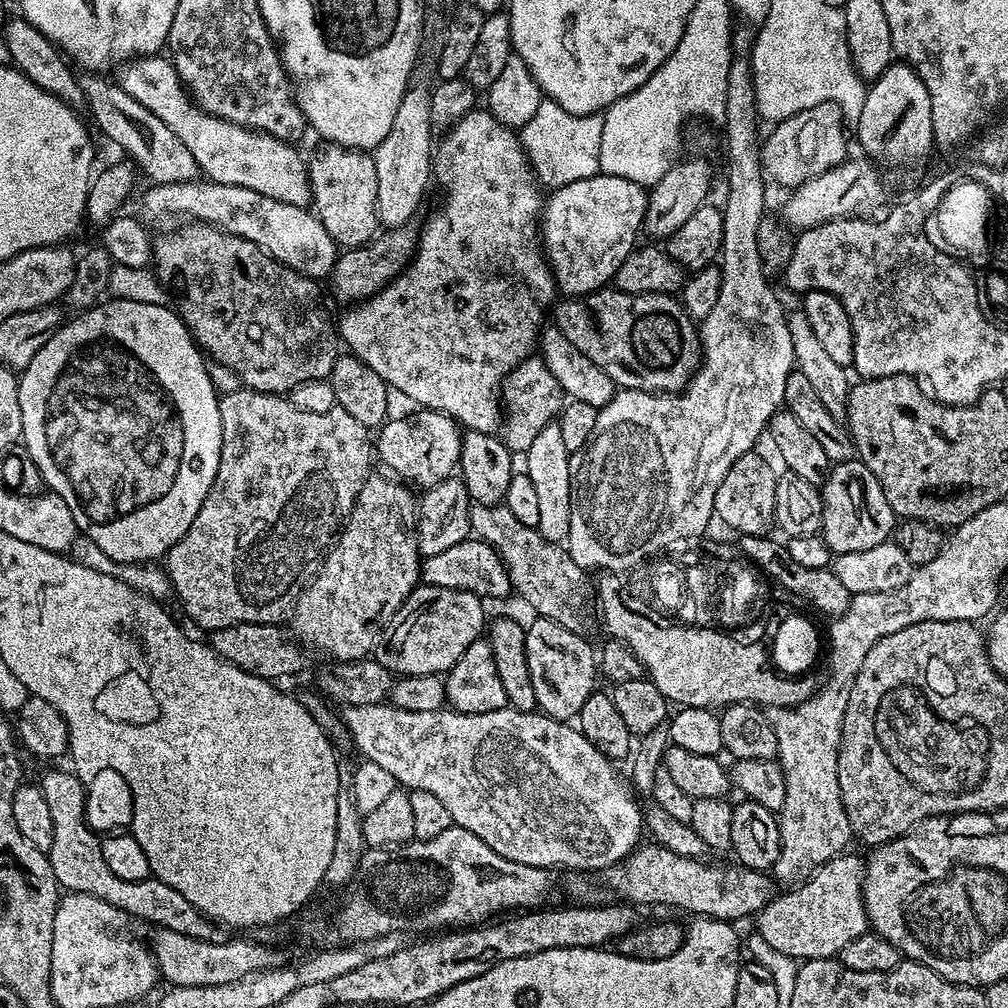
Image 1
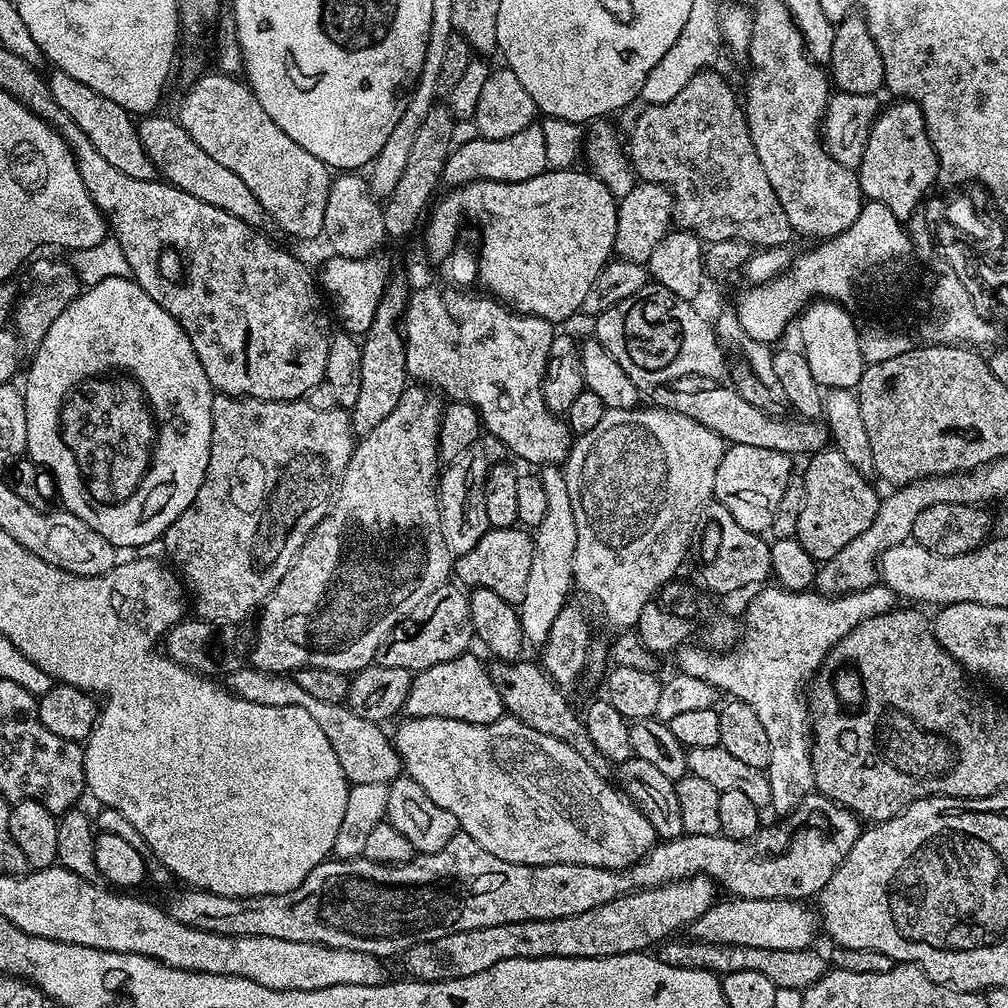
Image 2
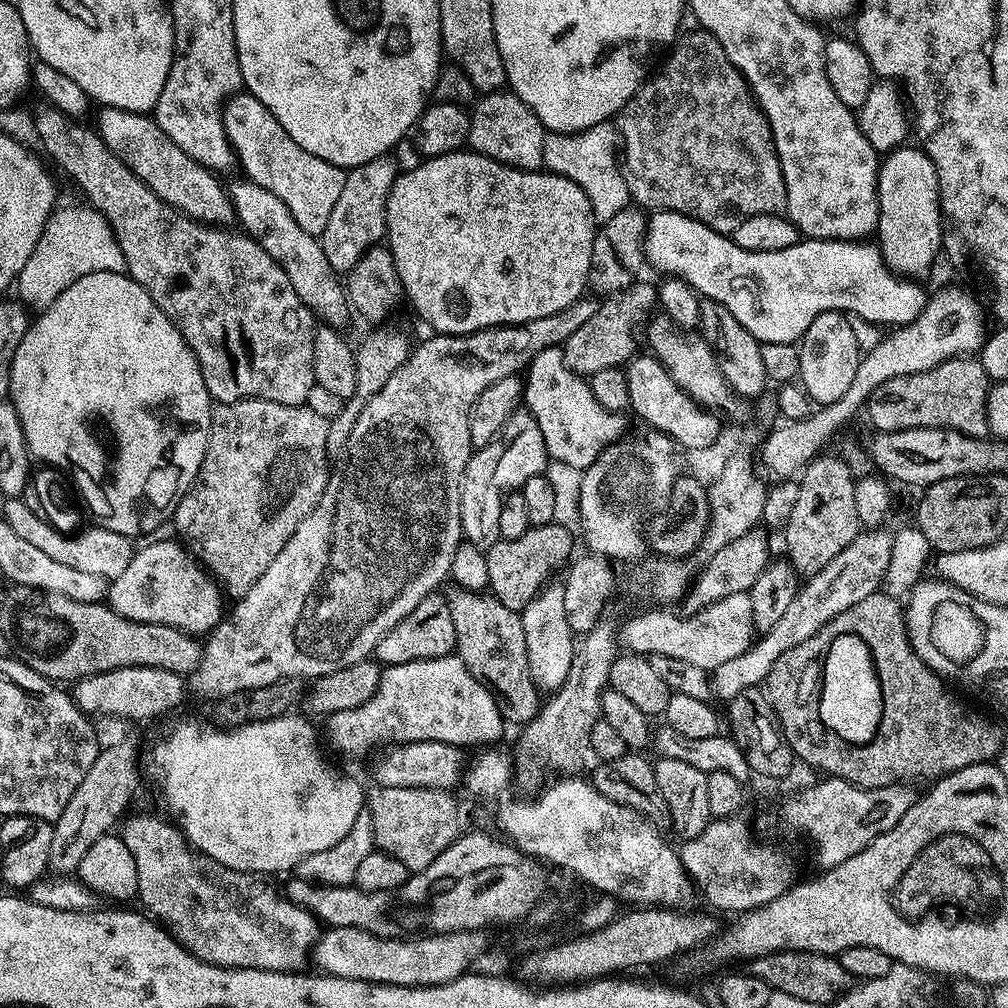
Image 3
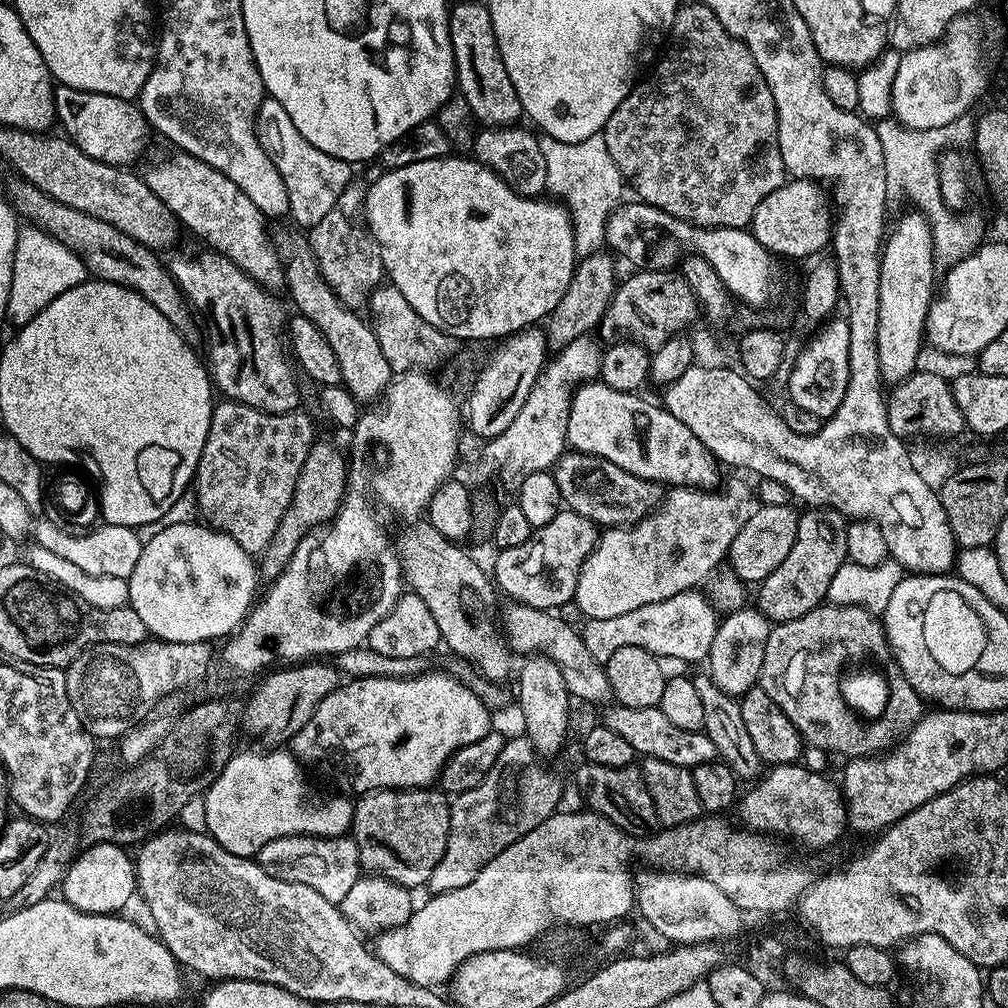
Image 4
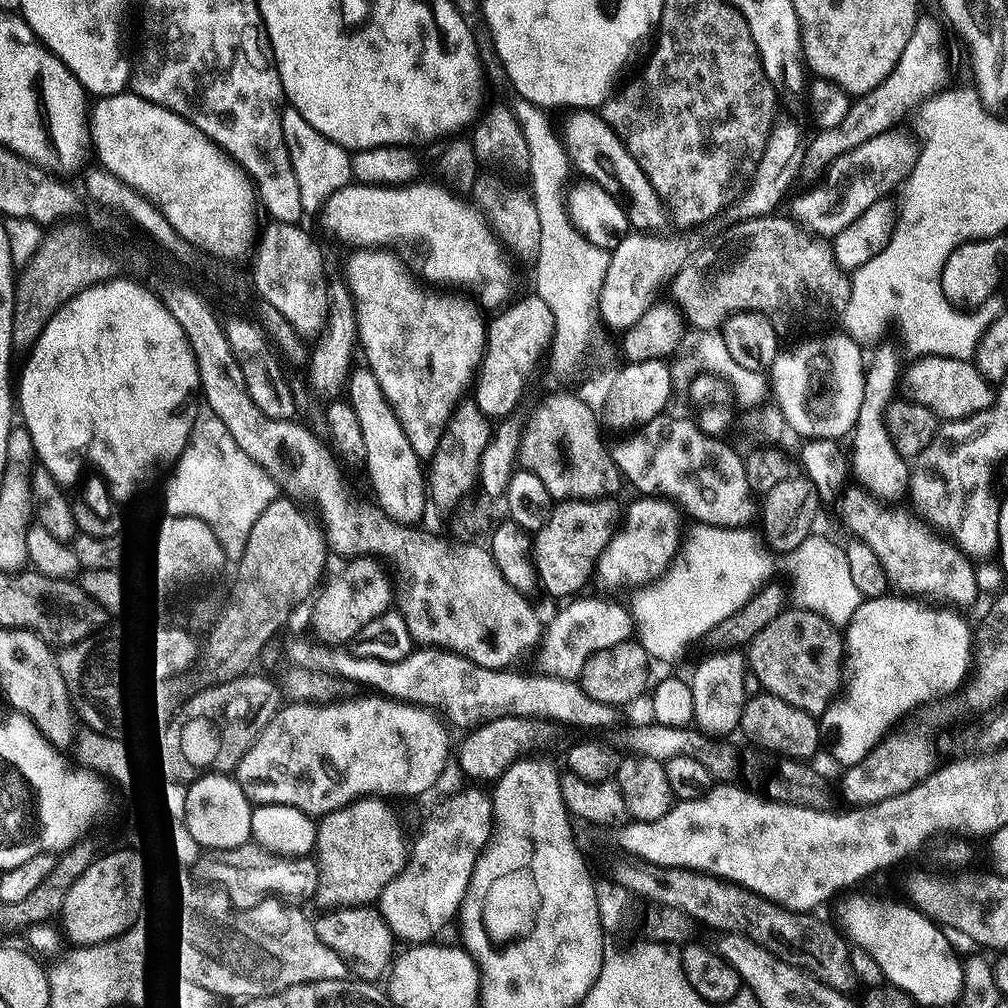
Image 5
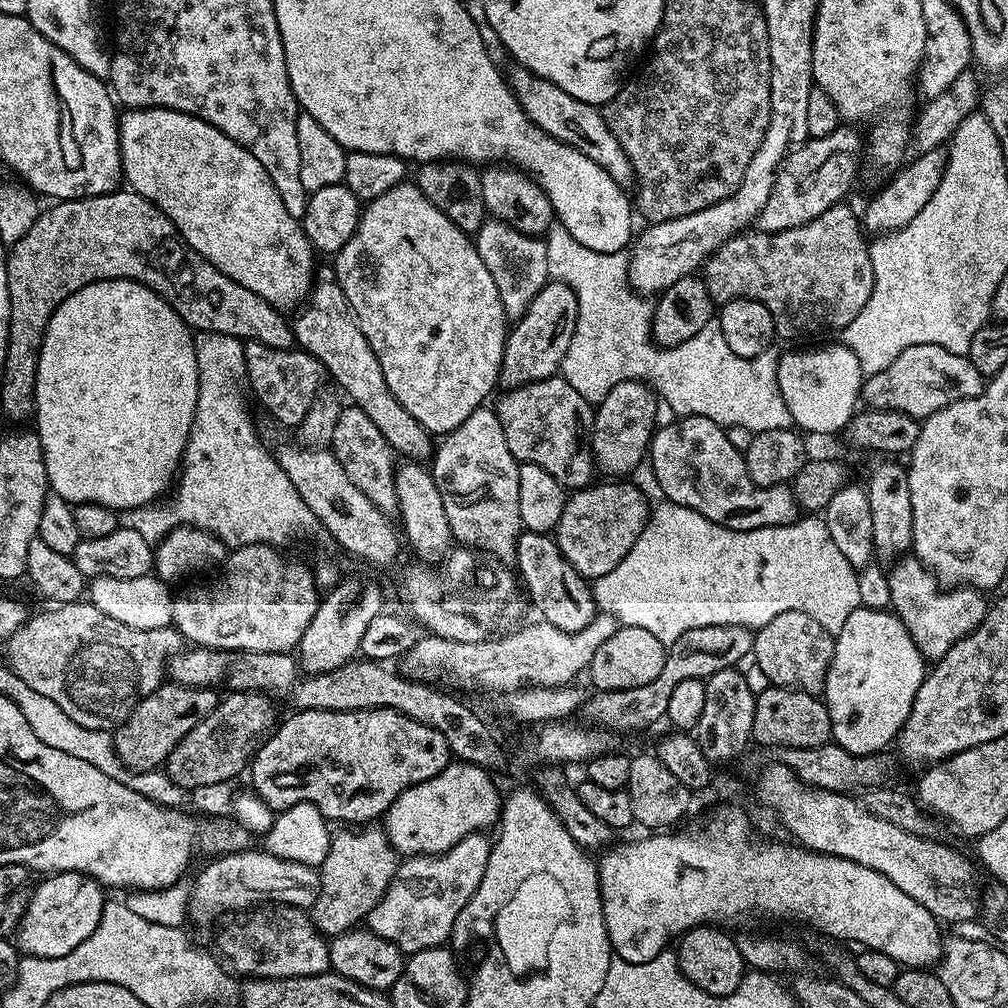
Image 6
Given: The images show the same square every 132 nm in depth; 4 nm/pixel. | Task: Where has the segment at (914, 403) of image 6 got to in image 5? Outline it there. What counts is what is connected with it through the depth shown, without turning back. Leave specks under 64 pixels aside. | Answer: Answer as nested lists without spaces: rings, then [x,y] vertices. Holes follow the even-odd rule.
[[[922,356],[913,359],[913,364],[906,370],[906,388],[908,384],[907,395],[911,399],[917,400],[919,404],[926,406],[935,412],[941,421],[961,420],[967,416],[974,416],[979,412],[987,412],[996,402],[997,389],[993,381],[984,377],[976,368],[972,360],[959,360],[949,356]]]

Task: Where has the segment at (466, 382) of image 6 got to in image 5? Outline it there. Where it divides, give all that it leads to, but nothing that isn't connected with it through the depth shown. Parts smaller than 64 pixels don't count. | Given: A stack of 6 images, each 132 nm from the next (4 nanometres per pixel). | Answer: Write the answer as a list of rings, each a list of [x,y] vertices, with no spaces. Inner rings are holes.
[[[358,250],[354,252],[352,261],[348,264],[348,280],[346,286],[352,293],[356,302],[356,330],[358,333],[358,344],[364,354],[368,358],[366,360],[367,367],[375,372],[380,384],[384,388],[384,392],[388,395],[388,401],[392,404],[392,408],[396,411],[396,416],[400,420],[402,430],[406,434],[406,438],[410,438],[410,446],[414,446],[414,454],[418,454],[418,458],[422,462],[428,462],[432,455],[435,457],[441,451],[441,440],[444,432],[448,428],[448,421],[452,418],[452,413],[456,411],[456,405],[460,403],[464,393],[464,383],[469,383],[470,378],[475,377],[480,361],[484,358],[484,346],[486,343],[486,320],[485,317],[478,316],[466,304],[460,304],[452,300],[431,296],[428,292],[423,292],[416,285],[413,273],[406,267],[405,261],[399,255],[390,250]]]

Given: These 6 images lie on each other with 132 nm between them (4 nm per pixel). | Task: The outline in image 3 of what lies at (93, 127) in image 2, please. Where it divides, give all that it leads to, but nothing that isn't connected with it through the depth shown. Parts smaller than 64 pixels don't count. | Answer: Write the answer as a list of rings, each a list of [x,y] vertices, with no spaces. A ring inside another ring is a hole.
[[[105,108],[99,109],[100,113],[96,116],[95,131],[99,132],[102,142],[106,142],[106,146],[116,157],[133,172],[138,179],[146,182],[146,186],[150,186],[150,190],[154,190],[154,194],[158,194],[158,198],[162,198],[162,202],[166,202],[170,206],[174,206],[182,214],[186,214],[195,220],[201,220],[203,224],[213,226],[228,226],[233,223],[234,213],[232,210],[232,198],[228,195],[228,189],[222,183],[215,173],[208,168],[201,166],[194,158],[190,158],[190,154],[186,154],[186,150],[182,150],[182,146],[178,146],[171,140],[162,130],[162,126],[158,126],[158,122],[151,115],[142,112],[127,112],[121,108]]]

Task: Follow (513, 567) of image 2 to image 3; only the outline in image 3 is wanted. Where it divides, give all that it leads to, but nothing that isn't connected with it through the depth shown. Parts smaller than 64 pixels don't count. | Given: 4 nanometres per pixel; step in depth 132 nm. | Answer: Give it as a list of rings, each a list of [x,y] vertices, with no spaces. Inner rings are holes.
[[[560,522],[530,526],[526,534],[522,534],[522,538],[497,540],[486,552],[489,566],[488,588],[491,595],[500,600],[503,606],[520,612],[555,577],[552,575],[556,568],[563,569],[569,563],[568,555],[571,552],[572,536]]]

